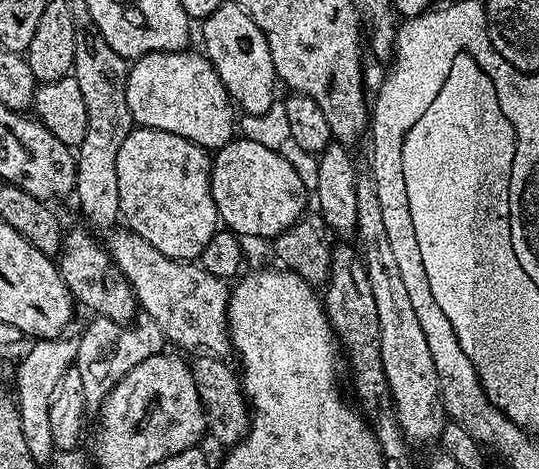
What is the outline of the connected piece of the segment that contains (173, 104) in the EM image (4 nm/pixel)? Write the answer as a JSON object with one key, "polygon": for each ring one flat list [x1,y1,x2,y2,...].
{"polygon":[[187,49,171,50,144,54,135,59,128,72,126,104,137,127,170,132,215,152,233,141,234,103,208,58,200,52,188,53]]}

